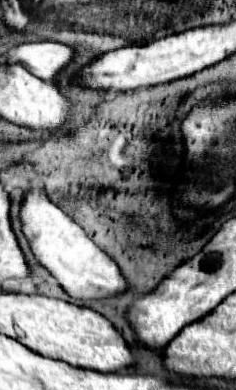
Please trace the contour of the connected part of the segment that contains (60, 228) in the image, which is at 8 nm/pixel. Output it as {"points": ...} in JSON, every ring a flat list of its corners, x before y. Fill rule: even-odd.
{"points":[[34,183,34,187,26,193,22,225,38,261,58,279,72,299,100,301,122,295,130,289,130,283,122,275,116,261,108,257,108,253,104,253,74,219,70,219,44,195,40,183]]}

